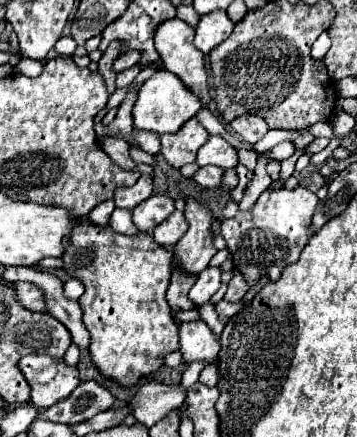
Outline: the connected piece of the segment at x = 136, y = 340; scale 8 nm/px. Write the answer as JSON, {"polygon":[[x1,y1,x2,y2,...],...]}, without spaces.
{"polygon":[[88,219,84,225,78,225,72,231,68,241,62,259,66,263,66,273,84,283,85,292,78,302,82,307,82,321,90,333,90,359,104,377,114,379,122,387,132,387,140,377,156,373,164,365,164,357,168,353,180,349,178,325,166,301,166,289,172,275,170,257,174,257,174,253,162,249,150,233,122,235,116,233,110,225,92,225]]}

